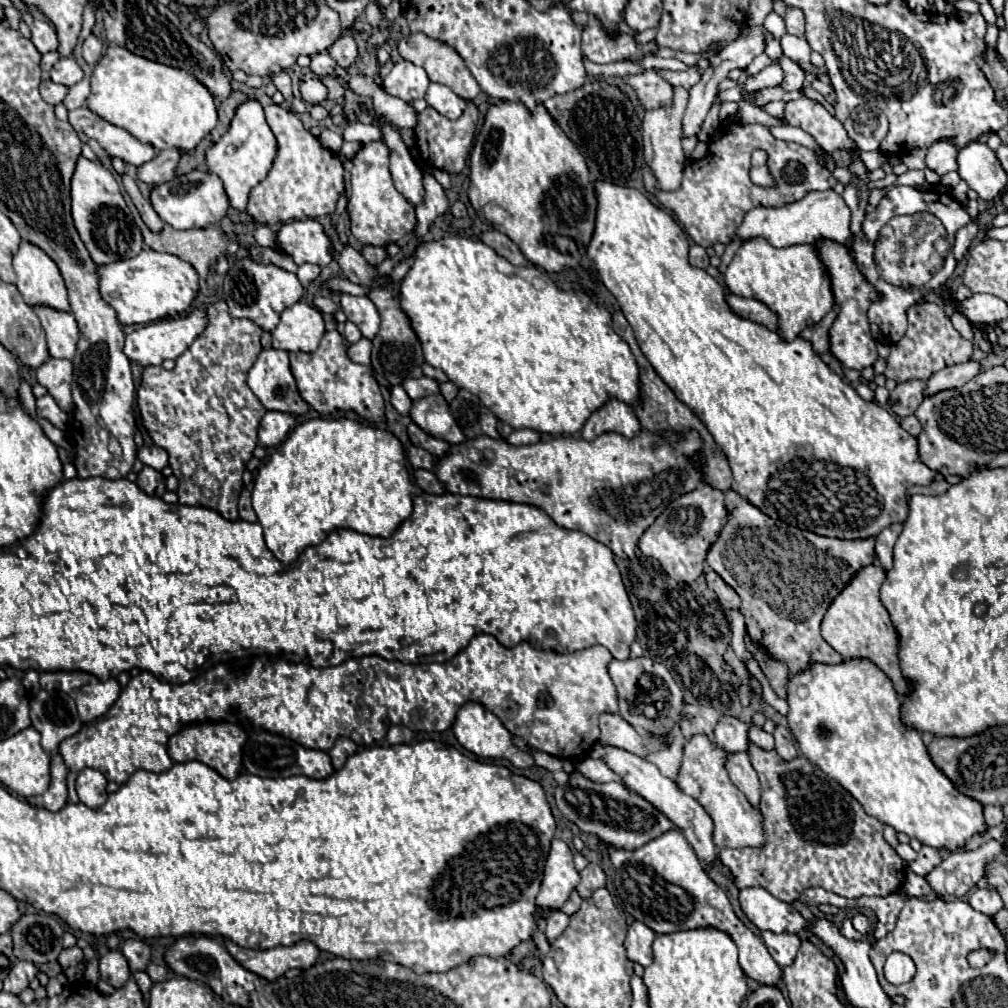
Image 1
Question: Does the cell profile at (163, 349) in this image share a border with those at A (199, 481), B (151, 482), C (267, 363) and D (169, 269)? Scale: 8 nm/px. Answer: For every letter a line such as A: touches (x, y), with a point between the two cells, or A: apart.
A: touches (197, 336)
B: apart
C: apart
D: touches (167, 318)

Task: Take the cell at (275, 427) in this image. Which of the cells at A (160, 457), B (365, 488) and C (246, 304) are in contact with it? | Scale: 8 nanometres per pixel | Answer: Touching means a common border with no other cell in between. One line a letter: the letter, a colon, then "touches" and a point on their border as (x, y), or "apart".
A: apart
B: touches (284, 439)
C: apart

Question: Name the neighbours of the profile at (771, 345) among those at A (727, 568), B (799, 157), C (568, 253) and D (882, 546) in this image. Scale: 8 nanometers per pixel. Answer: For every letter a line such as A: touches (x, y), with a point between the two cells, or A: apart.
A: touches (796, 525)
B: touches (679, 222)
C: touches (595, 217)
D: touches (887, 526)

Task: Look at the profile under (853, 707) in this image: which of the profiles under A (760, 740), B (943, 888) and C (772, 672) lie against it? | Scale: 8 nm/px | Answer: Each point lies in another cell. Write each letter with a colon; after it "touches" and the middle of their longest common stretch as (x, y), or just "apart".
A: apart
B: touches (953, 852)
C: touches (787, 686)

